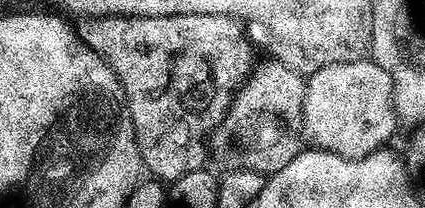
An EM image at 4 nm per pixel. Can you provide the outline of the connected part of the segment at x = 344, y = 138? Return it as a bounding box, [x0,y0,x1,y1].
[302,59,400,160]

